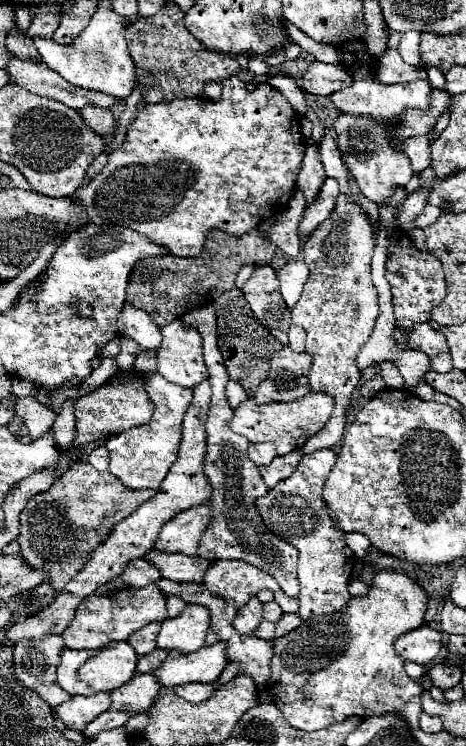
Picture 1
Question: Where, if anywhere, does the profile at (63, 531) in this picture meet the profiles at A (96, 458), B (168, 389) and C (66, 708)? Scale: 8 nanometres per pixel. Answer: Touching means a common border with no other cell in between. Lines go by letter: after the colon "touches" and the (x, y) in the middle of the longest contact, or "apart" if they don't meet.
A: touches (94, 466)
B: touches (128, 486)
C: apart

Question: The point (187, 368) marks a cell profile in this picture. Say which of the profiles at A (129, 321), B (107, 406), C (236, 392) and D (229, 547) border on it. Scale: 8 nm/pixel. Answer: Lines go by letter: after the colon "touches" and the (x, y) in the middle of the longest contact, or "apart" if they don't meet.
A: touches (161, 339)
B: apart
C: apart
D: touches (201, 343)

